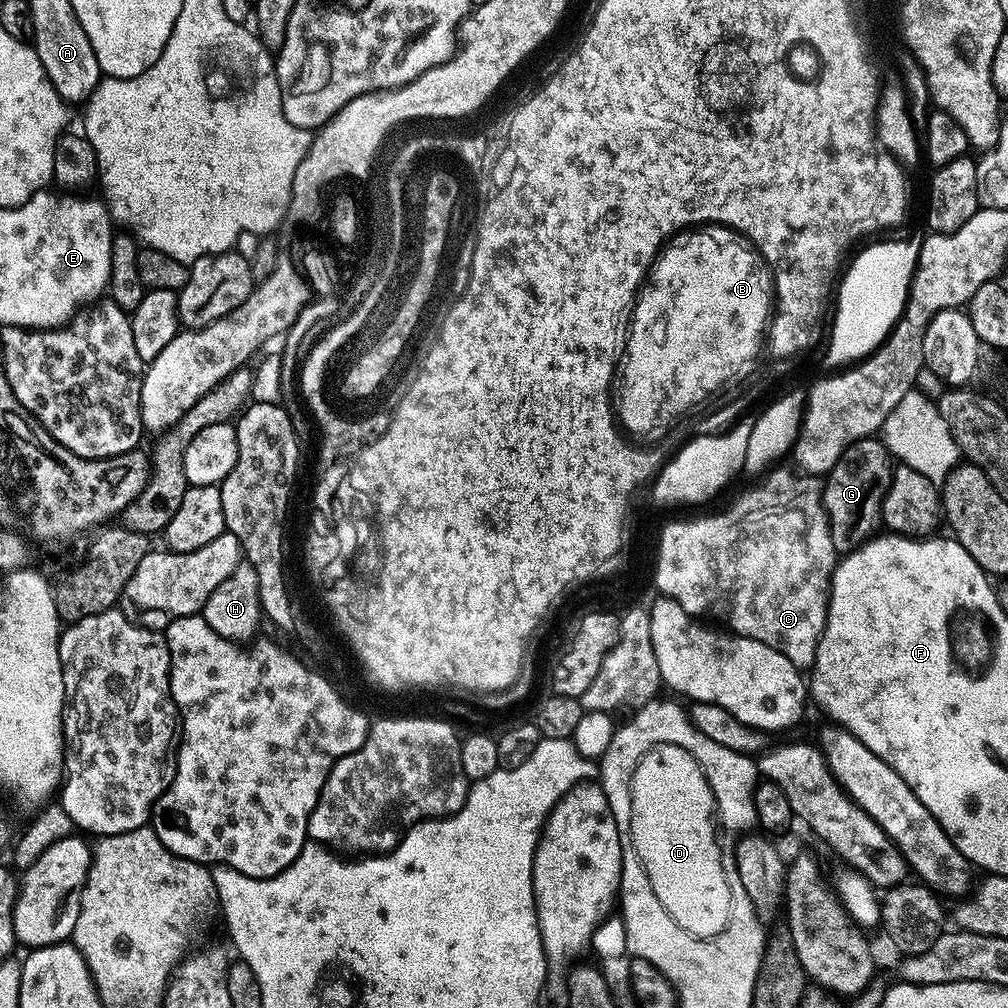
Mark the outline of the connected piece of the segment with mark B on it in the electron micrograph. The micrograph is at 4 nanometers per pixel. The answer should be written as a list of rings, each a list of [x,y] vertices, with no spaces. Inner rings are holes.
[[[693,226],[667,241],[660,255],[658,270],[652,272],[649,288],[644,288],[644,300],[636,312],[636,328],[628,328],[628,352],[620,352],[620,392],[612,392],[612,400],[604,400],[608,404],[608,424],[612,424],[612,432],[616,432],[616,440],[628,448],[628,452],[636,452],[636,436],[660,436],[664,428],[668,428],[668,420],[676,420],[684,408],[692,408],[692,404],[700,404],[704,396],[716,396],[724,384],[738,382],[738,377],[746,374],[746,370],[754,362],[756,351],[760,349],[762,329],[768,324],[768,276],[760,252],[750,241],[744,239],[733,228],[723,226]]]

